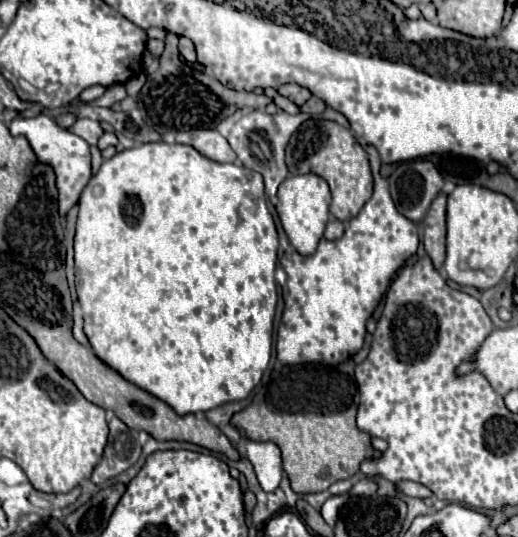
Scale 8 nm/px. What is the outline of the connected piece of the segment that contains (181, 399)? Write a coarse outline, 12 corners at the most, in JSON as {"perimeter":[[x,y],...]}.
{"perimeter":[[150,141],[78,201],[100,361],[178,415],[272,351],[262,175]]}

